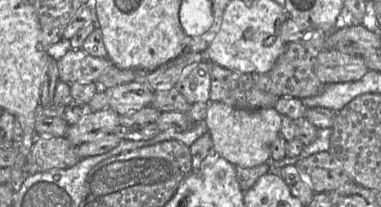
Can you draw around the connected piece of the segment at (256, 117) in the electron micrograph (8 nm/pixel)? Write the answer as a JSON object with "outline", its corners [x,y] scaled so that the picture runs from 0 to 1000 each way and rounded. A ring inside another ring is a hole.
{"outline":[[[549,493],[533,585],[570,739],[617,807],[656,812],[711,778],[711,705],[735,652],[740,556],[719,522],[630,527],[585,493]]]}

